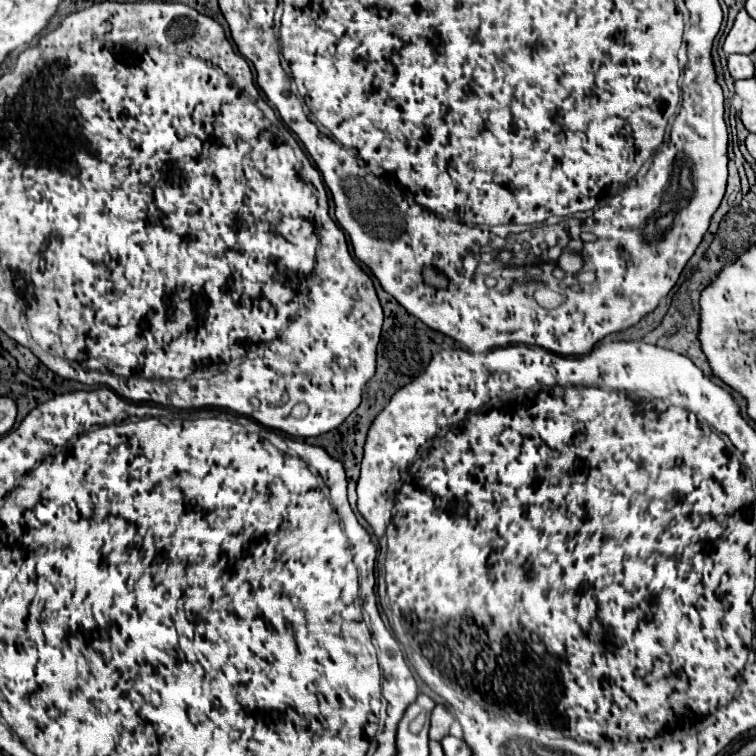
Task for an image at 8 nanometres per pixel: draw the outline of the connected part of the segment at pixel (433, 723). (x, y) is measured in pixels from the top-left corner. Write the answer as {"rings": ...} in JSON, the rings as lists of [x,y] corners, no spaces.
{"rings":[[[438,704],[434,710],[432,710],[432,718],[430,718],[430,740],[442,740],[444,736],[448,736],[448,730],[450,730],[450,724],[454,722],[454,716],[450,714],[450,710],[442,704]]]}

